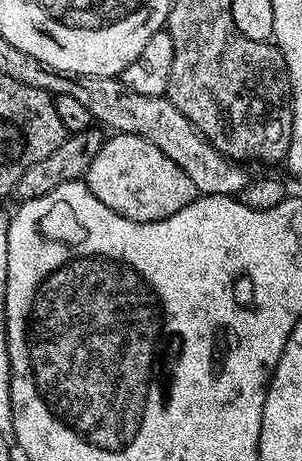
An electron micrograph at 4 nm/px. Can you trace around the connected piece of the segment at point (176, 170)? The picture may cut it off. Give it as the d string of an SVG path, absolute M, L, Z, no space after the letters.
M113 133L110 138L110 141L109 138L102 140L99 155L95 155L83 180L95 199L107 203L111 211L132 221L162 221L175 215L175 211L183 211L183 207L198 196L183 167L175 167L175 163L171 163L159 147L147 143L147 139L126 133Z

